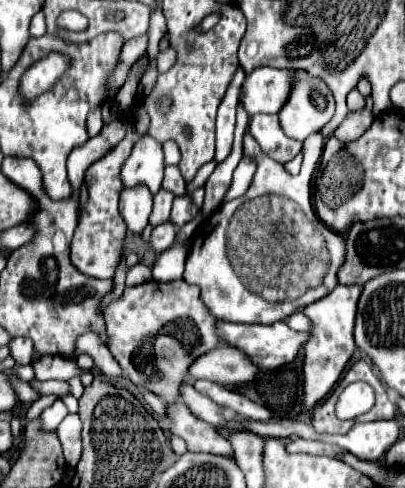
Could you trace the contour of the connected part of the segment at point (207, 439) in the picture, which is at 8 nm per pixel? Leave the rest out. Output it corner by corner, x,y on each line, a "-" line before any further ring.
183,400
167,408
167,426
171,434
177,434
187,442
189,452
209,452
235,460
233,446
225,438
221,438
213,426
193,416

